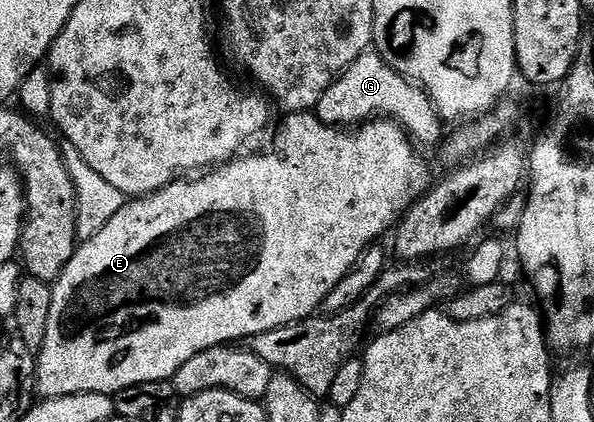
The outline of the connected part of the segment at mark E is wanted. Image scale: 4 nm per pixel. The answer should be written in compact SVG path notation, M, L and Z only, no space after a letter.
M291 113L284 119L287 120L275 135L275 148L272 151L264 155L235 157L198 177L180 177L151 195L132 198L124 202L123 208L93 238L83 239L76 246L75 256L69 265L65 265L51 288L52 305L45 326L45 339L37 352L39 364L35 389L43 399L87 392L114 396L121 389L129 389L129 385L162 379L171 381L177 369L189 361L189 357L197 357L197 353L205 353L205 349L247 341L269 329L277 329L316 314L322 308L328 292L350 273L364 252L378 240L375 238L387 230L388 234L432 186L431 171L426 161L415 152L416 144L403 126L390 117L372 117L354 129L328 127L314 113Z

